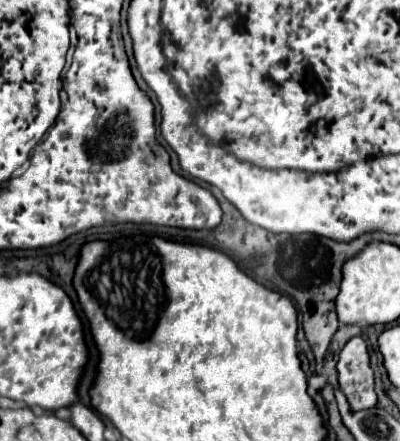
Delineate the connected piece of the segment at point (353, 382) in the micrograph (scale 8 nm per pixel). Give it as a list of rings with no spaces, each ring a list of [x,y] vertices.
[[[352,337],[340,351],[338,381],[354,411],[376,405],[374,371],[370,367],[370,353],[362,337]]]

